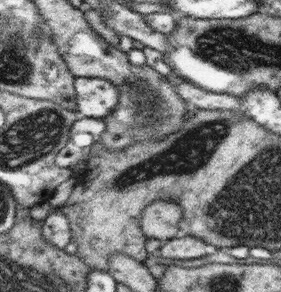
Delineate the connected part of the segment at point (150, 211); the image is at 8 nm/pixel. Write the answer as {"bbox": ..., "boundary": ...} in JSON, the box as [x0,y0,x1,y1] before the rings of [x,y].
{"bbox":[140,199,182,242],"boundary":[[[164,199],[152,200],[143,211],[140,228],[147,238],[165,242],[174,238],[179,230],[182,207]]]}

